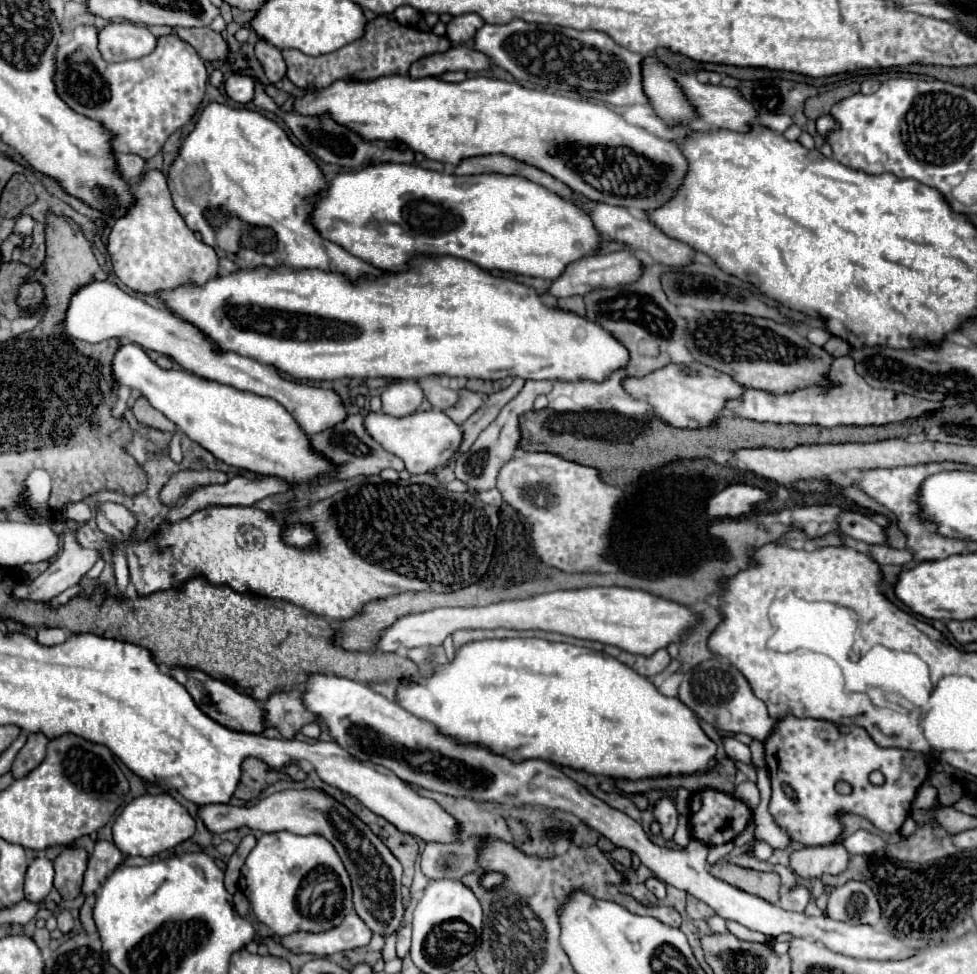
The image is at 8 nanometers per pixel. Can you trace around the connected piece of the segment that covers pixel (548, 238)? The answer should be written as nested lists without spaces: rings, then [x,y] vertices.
[[[393,162],[337,174],[331,180],[329,190],[319,196],[319,202],[311,212],[311,222],[323,238],[329,238],[353,256],[359,256],[381,270],[403,270],[411,254],[437,254],[469,260],[483,270],[503,270],[555,280],[571,262],[587,258],[587,254],[595,254],[603,246],[599,230],[591,226],[591,218],[587,218],[575,202],[551,194],[551,190],[537,182],[515,174],[455,176]]]

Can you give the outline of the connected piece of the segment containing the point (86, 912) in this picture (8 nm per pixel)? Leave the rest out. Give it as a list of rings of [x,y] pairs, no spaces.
[[[89,894],[85,896],[85,902],[79,910],[79,920],[81,920],[81,926],[85,928],[87,934],[95,932],[95,922],[93,922],[93,906],[95,906],[95,894]]]

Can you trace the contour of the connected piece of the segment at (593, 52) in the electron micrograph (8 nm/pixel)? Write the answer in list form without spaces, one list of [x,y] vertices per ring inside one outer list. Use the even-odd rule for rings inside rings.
[[[511,20],[509,24],[485,24],[475,34],[475,48],[485,52],[497,66],[511,72],[517,80],[533,82],[553,92],[579,92],[613,106],[647,104],[641,90],[641,54],[617,46],[607,34],[593,30],[573,30],[551,24],[529,24]]]

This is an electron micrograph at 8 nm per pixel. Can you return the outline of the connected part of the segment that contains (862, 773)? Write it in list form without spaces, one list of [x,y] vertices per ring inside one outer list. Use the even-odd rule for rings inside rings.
[[[813,718],[779,720],[773,734],[765,742],[765,756],[773,788],[769,812],[775,822],[803,846],[831,844],[841,832],[841,824],[837,820],[839,812],[865,816],[877,830],[897,834],[911,812],[917,788],[929,774],[929,756],[925,754],[899,748],[879,748],[863,728],[855,726],[849,734],[841,734],[835,724]],[[871,770],[879,770],[885,776],[885,784],[871,784]],[[837,780],[851,784],[853,790],[849,796],[835,792]],[[785,784],[795,790],[797,798],[789,798],[783,792]]]

